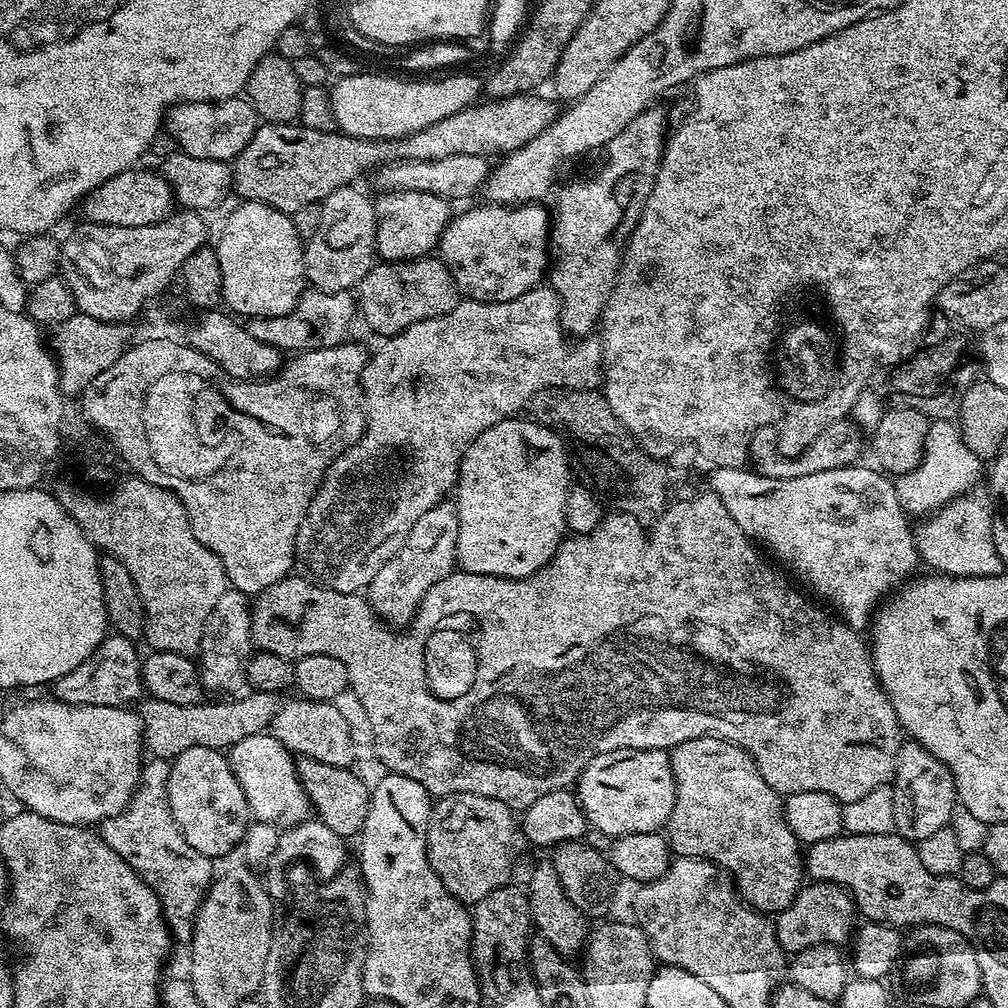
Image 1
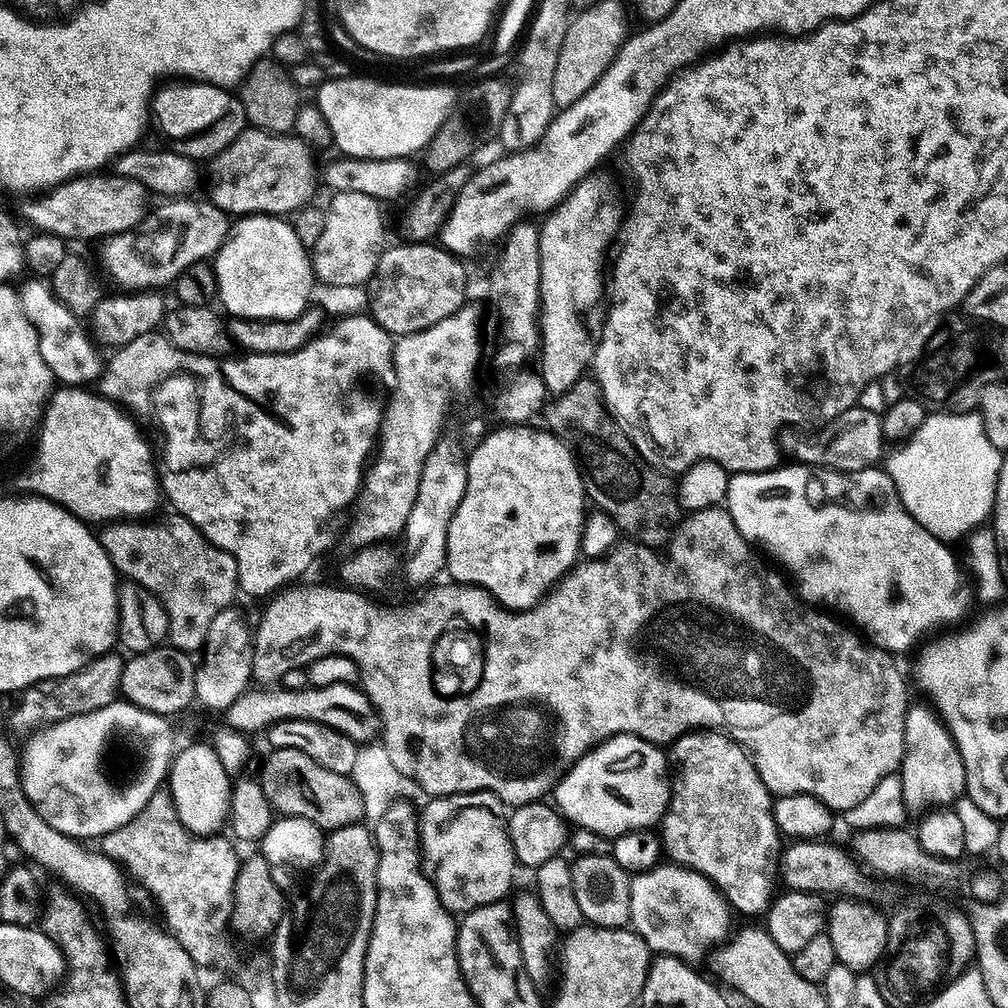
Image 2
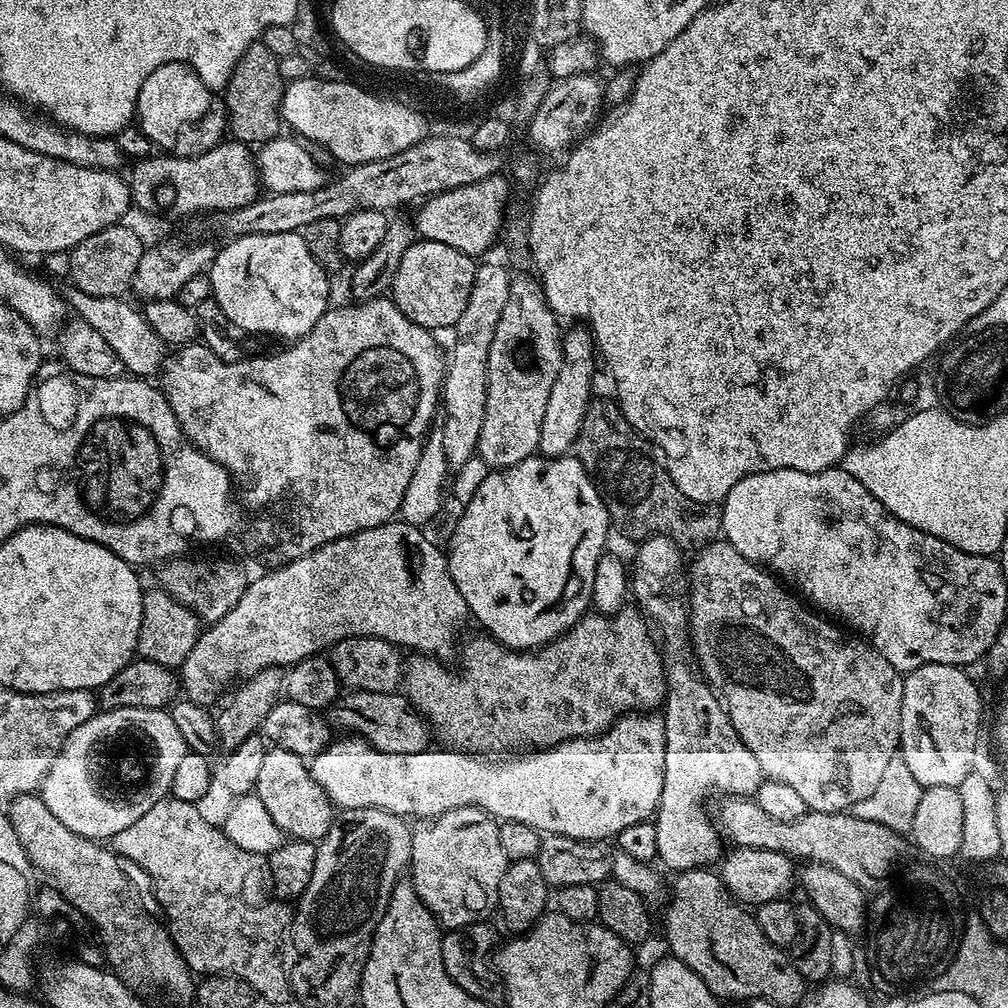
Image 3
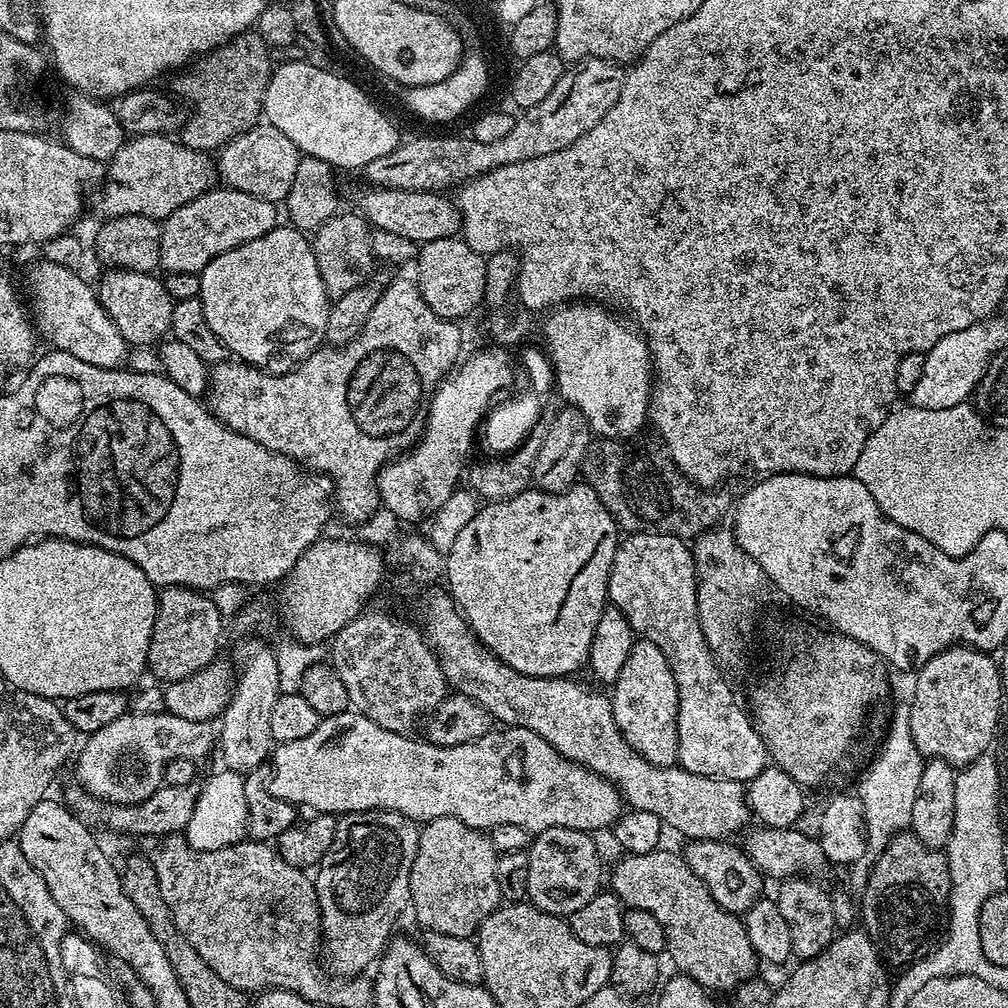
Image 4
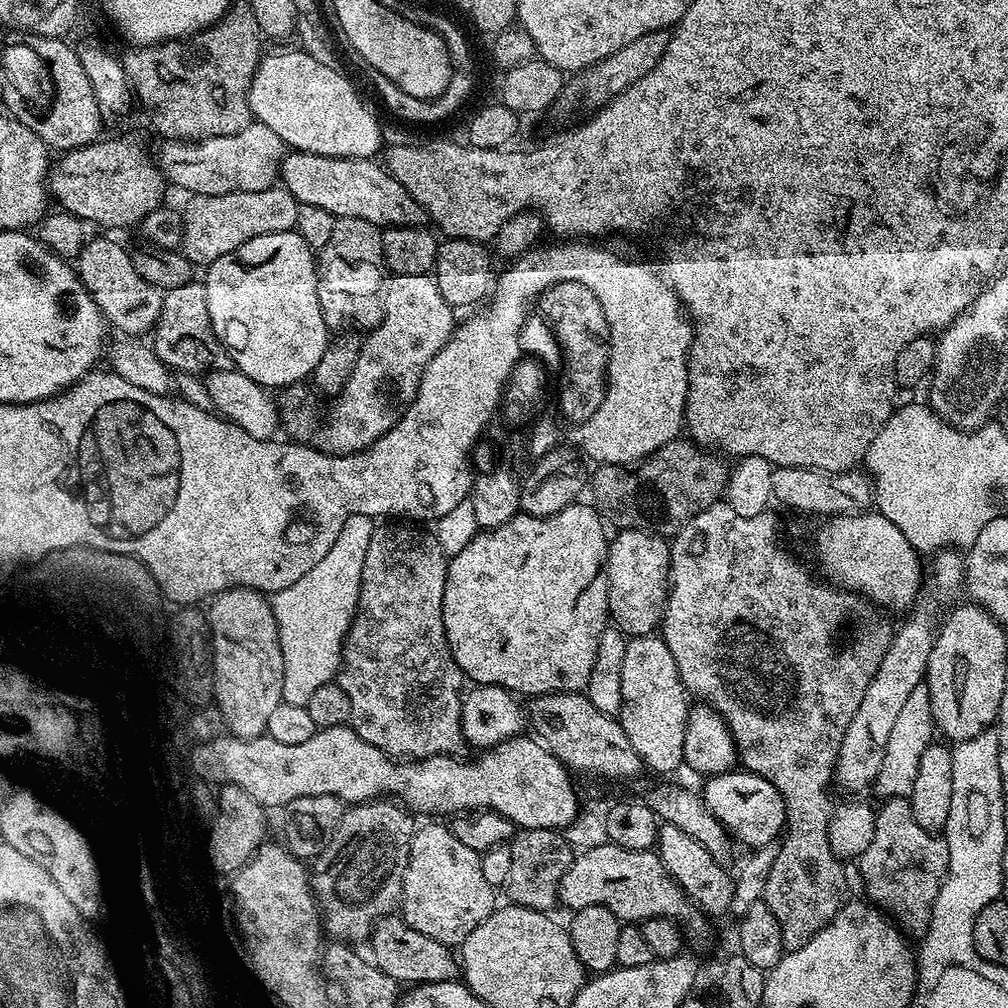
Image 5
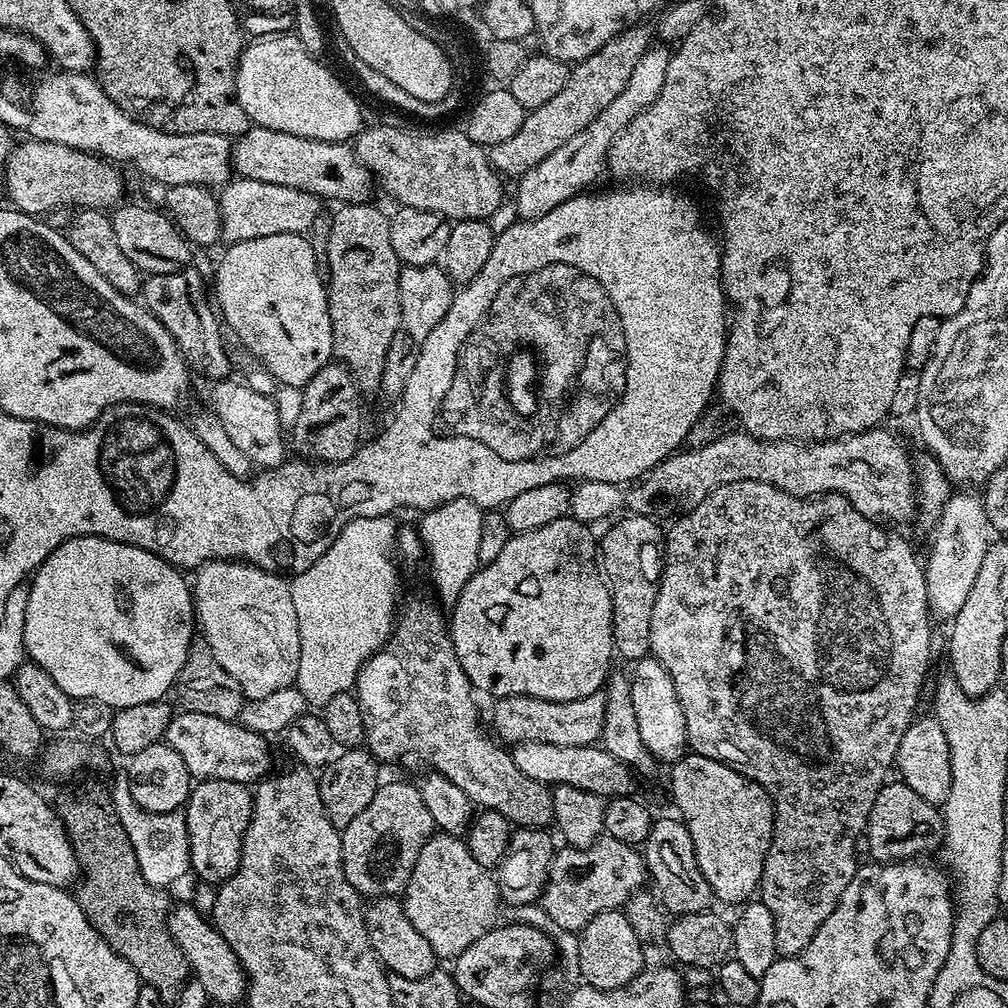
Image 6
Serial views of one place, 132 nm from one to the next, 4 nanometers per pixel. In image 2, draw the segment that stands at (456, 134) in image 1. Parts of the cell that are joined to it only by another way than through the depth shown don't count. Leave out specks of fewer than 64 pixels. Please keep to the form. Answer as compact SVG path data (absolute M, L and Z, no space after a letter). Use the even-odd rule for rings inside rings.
M245 127L244 132L238 134L238 138L234 138L234 142L226 146L226 150L212 157L207 165L207 168L209 167L207 199L219 206L223 212L236 218L253 214L283 217L285 214L297 212L299 208L305 207L311 201L308 199L311 198L316 184L318 188L318 176L317 173L316 176L314 174L312 156L314 156L313 149L303 144L294 134L273 134L263 132L260 128Z

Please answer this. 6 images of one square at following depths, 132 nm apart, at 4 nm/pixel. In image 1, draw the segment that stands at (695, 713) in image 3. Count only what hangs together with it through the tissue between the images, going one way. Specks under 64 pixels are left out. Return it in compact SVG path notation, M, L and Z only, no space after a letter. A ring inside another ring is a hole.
M703 736L682 742L671 749L676 801L666 825L668 843L677 857L694 856L724 869L734 881L741 900L765 914L778 914L794 902L806 880L802 845L784 817L784 802L779 792L766 786L758 766L739 746L716 736Z

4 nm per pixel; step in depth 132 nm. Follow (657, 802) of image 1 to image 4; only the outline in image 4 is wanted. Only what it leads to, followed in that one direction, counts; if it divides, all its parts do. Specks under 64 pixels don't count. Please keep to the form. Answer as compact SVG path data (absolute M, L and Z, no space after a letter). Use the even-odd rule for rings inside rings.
M633 639L628 661L618 674L614 690L616 693L610 696L612 717L629 746L651 764L660 768L673 767L678 750L678 690L662 650L649 640ZM347 710L342 713L338 713L336 716L325 716L321 719L320 725L318 726L318 730L314 730L314 734L310 734L306 738L298 738L298 742L286 742L285 744L276 744L274 751L270 757L270 765L272 764L272 777L269 780L266 780L266 786L270 790L272 794L276 798L282 798L286 802L290 802L291 804L295 804L297 806L303 806L305 804L306 807L312 808L308 810L315 810L320 814L343 814L346 812L375 812L377 810L382 812L397 812L398 814L402 814L403 816L408 817L409 820L413 822L427 822L433 820L434 818L442 818L443 816L453 816L454 818L458 818L462 822L466 822L471 828L479 828L481 830L490 830L495 824L509 824L510 826L522 826L525 828L529 834L535 834L541 832L542 830L546 830L547 828L573 828L574 830L582 830L586 833L593 833L599 830L600 828L612 828L615 825L616 821L620 819L622 815L622 807L620 808L620 804L622 806L622 797L619 792L616 790L616 786L611 784L610 781L605 780L603 776L598 775L596 772L592 772L590 769L585 768L583 764L576 764L573 760L567 760L556 747L553 746L550 742L546 742L541 738L538 734L534 734L530 730L526 730L525 728L509 728L505 727L504 732L496 732L497 730L489 731L488 735L483 736L482 738L478 738L474 742L470 742L469 744L459 744L458 746L450 746L449 748L436 748L434 745L425 742L423 739L420 740L411 740L411 735L401 734L399 732L391 732L390 730L386 730L382 726L378 726L372 721L370 718L366 718L362 715L361 712L355 710Z

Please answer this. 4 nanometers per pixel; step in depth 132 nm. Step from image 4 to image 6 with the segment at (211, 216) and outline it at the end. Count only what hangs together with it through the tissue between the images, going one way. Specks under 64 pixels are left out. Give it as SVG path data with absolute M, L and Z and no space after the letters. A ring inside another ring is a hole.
M233 178L223 185L219 193L220 234L225 245L246 242L250 238L266 238L270 234L304 234L312 227L314 218L322 214L319 196L306 194L306 190L290 190L290 186L274 186L274 182L254 182L243 178Z

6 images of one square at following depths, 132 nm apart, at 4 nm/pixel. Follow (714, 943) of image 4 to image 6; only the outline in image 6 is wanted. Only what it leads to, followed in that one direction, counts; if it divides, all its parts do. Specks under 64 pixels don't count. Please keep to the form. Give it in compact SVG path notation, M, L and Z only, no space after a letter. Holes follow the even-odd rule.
M601 838L589 848L561 849L553 855L548 881L538 901L559 931L579 933L590 918L619 909L633 892L645 887L644 857L633 845Z

